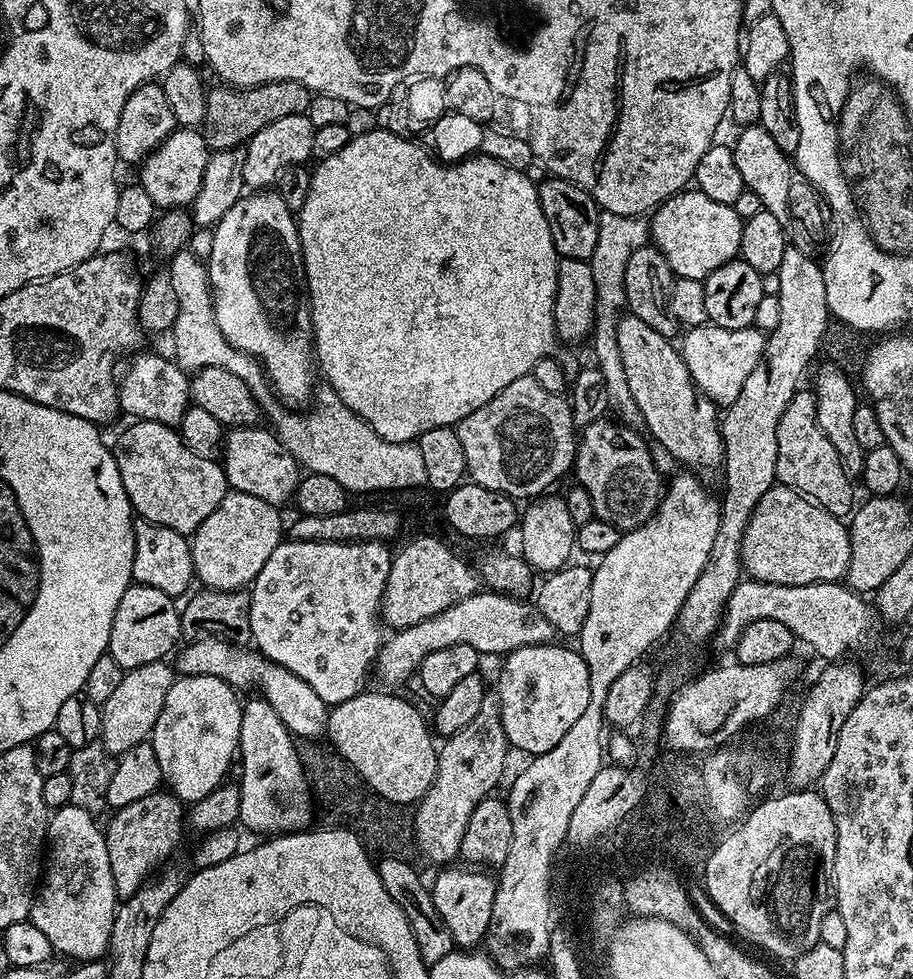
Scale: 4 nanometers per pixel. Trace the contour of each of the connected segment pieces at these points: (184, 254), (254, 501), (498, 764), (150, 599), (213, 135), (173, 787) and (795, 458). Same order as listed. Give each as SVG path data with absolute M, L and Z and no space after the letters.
M181 250L171 257L170 266L166 271L170 282L174 286L174 294L178 297L178 318L174 322L170 339L176 347L174 359L181 368L195 370L206 366L222 366L222 370L230 370L230 374L238 374L246 386L257 394L263 393L266 388L266 373L257 361L245 352L239 352L218 330L218 322L214 318L214 306L212 305L212 288L208 285L208 269L205 261L200 260L192 253L192 250Z
M231 490L227 492L222 502L218 502L218 510L214 510L214 514L210 514L210 518L206 518L206 522L202 522L202 526L198 526L198 530L191 533L190 543L192 565L196 571L195 579L199 583L201 580L204 588L214 590L235 592L247 589L256 579L258 570L266 566L266 558L270 558L270 554L274 554L274 550L282 543L286 524L280 521L280 512L281 509L277 505L262 502L262 498L254 498L254 494L242 494Z
M485 695L482 710L478 710L474 722L443 743L436 754L434 782L414 808L415 847L435 866L451 865L459 857L470 814L474 814L478 802L497 791L504 776L504 759L510 753L510 745L502 726L500 701L495 695Z
M135 582L129 584L126 594L122 594L122 599L118 601L118 610L114 610L107 655L112 656L114 662L126 670L137 668L171 657L181 640L180 608L177 601L162 594L162 590L154 590L154 586Z
M279 80L269 84L259 84L253 88L219 86L207 93L202 131L209 149L238 148L247 145L258 130L278 122L278 118L290 118L290 114L305 114L308 111L310 93L306 86L293 80Z
M180 676L173 679L170 690L166 694L166 702L162 706L162 714L158 714L158 722L154 722L154 730L150 737L154 746L154 754L158 754L158 763L162 766L162 778L167 791L180 799L185 805L196 804L206 794L214 791L219 784L225 783L228 767L238 756L240 746L240 727L242 726L242 700L237 689L230 687L222 678L213 676Z
M797 390L790 406L778 422L778 466L776 478L787 488L815 500L832 516L847 517L853 511L852 484L848 471L842 466L830 438L822 434L816 417L816 398L811 391Z

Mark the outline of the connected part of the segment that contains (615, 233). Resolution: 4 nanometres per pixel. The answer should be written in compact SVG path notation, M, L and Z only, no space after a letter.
M601 211L597 245L589 260L596 288L596 320L590 334L590 345L592 344L595 358L593 361L597 368L602 370L602 376L606 381L608 412L615 418L615 421L636 431L644 428L645 419L642 418L638 402L635 401L630 386L627 385L626 370L623 369L621 351L618 347L617 328L627 307L625 302L626 265L636 250L649 243L650 237L651 225L647 217Z

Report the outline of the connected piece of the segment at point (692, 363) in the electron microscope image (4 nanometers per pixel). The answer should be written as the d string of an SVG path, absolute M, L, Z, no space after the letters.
M714 323L689 328L683 333L682 355L690 370L690 378L701 397L709 396L716 406L727 406L742 394L742 385L754 371L754 366L764 359L765 333L753 326L742 330L726 330Z

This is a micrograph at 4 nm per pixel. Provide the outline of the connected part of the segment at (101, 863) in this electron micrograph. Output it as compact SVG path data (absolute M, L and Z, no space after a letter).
M74 803L51 813L44 873L29 916L32 924L50 938L53 951L81 963L101 959L107 953L118 907L104 831L95 820L93 813Z

